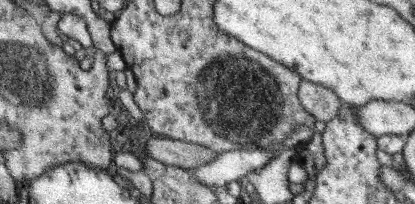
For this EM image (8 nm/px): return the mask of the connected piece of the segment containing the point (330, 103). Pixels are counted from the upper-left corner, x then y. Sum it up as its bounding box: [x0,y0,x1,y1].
[298,80,343,124]

